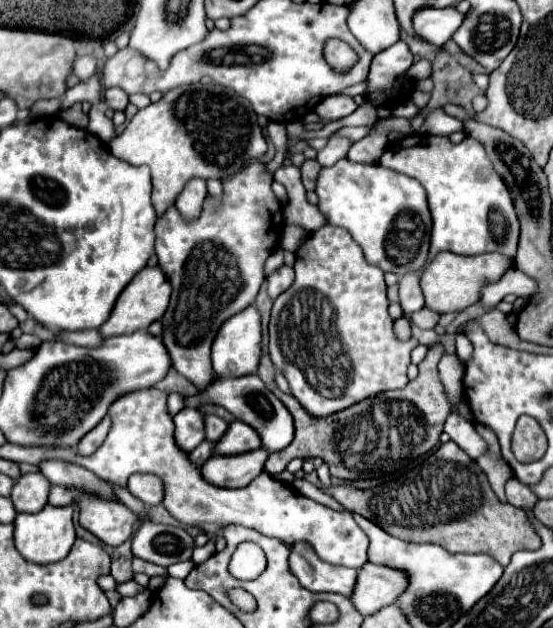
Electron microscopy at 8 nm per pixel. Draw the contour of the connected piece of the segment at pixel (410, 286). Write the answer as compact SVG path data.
M422 269L400 277L398 295L400 295L402 311L406 315L410 315L410 313L414 313L414 311L424 307L424 297L422 297L422 289L420 289L420 275L422 275Z

